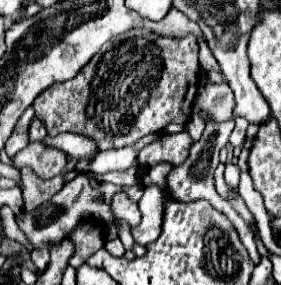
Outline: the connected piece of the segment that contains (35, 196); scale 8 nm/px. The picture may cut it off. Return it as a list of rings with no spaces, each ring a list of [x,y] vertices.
[[[71,160],[67,164],[67,168],[63,170],[63,174],[59,178],[51,178],[51,180],[41,180],[37,174],[31,172],[31,168],[21,168],[21,182],[19,182],[19,188],[23,192],[23,210],[25,212],[33,212],[35,208],[41,206],[43,200],[49,200],[51,196],[55,196],[63,184],[65,184],[65,174],[75,170],[75,164],[77,160]]]

